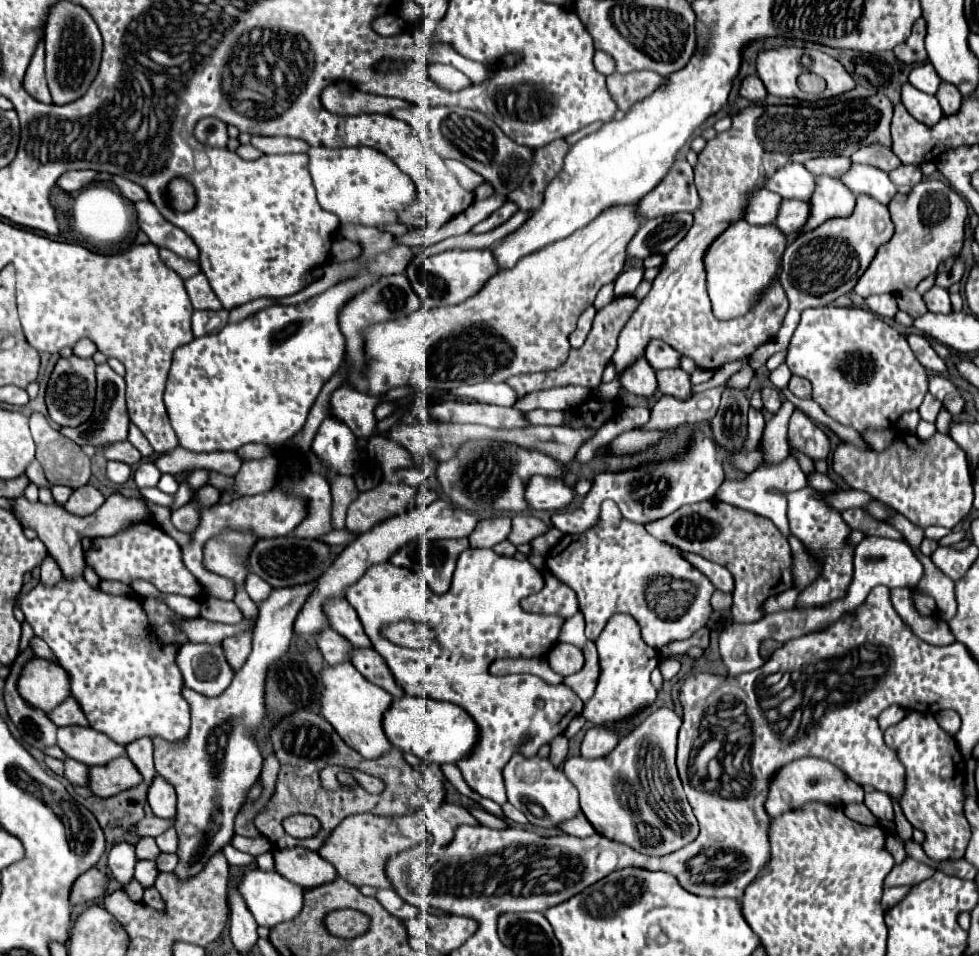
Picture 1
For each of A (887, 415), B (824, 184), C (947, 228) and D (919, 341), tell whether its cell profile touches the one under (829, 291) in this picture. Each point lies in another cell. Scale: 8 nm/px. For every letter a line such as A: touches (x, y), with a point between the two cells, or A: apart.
A: touches (817, 306)
B: touches (832, 218)
C: touches (878, 247)
D: apart

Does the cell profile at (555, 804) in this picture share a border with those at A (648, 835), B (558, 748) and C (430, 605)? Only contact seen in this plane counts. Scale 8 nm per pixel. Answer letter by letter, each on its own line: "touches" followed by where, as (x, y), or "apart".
A: touches (573, 785)
B: touches (553, 762)
C: touches (503, 782)

